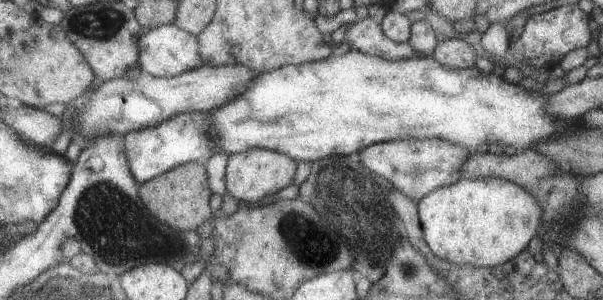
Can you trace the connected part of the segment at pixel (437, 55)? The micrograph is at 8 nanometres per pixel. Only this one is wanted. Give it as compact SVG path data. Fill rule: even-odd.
M451 38L439 42L432 51L431 56L442 66L451 69L467 69L474 67L476 55L466 40Z

